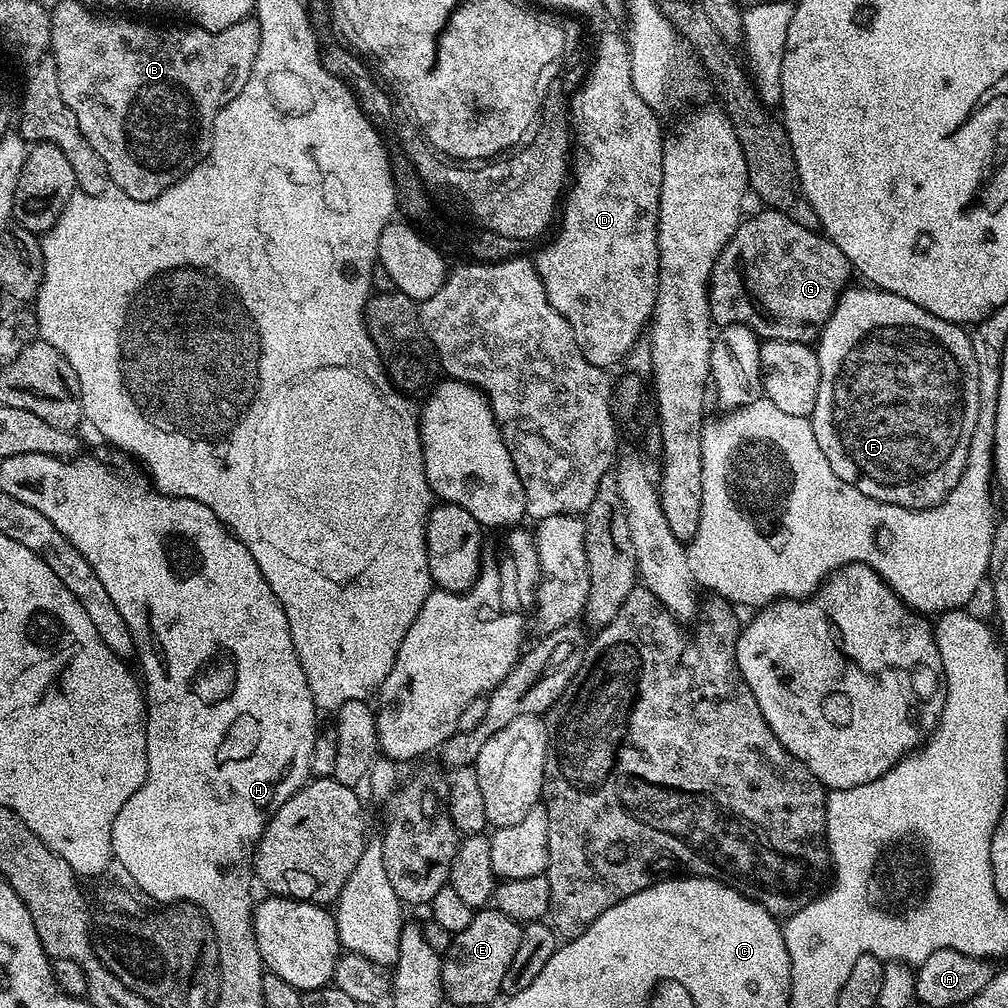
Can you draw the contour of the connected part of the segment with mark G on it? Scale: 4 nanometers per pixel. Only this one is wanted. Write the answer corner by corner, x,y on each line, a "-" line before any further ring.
760,211
764,212
756,212
753,216
745,215
741,219
739,226
736,227
734,234
730,238
730,242
724,247
724,252
716,259
712,279
708,284
709,310
712,313
712,319
720,326
725,324
746,324
761,341
781,340
782,342
798,342
799,344
811,345
819,337
828,319
832,317
832,312
836,309
836,303
839,302
842,293
849,287
848,275
853,275
854,269
848,263
846,254
842,254
842,250
838,250
838,246
834,246
834,242
819,231
806,226
798,226
798,222
790,222
790,218
786,218
786,214
781,212

